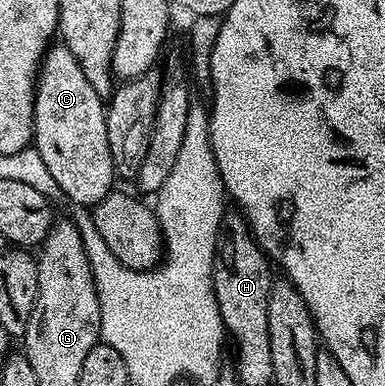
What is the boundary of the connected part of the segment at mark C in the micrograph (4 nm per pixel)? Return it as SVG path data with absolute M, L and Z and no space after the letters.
M62 42L53 43L40 62L33 112L32 144L40 155L41 166L60 187L61 194L69 196L76 204L95 206L102 202L102 198L114 191L115 184L112 183L118 180L116 167L110 158L110 142L106 142L106 100L94 90L94 86L90 86L86 74L82 74L82 66L78 66L78 58L74 58Z

